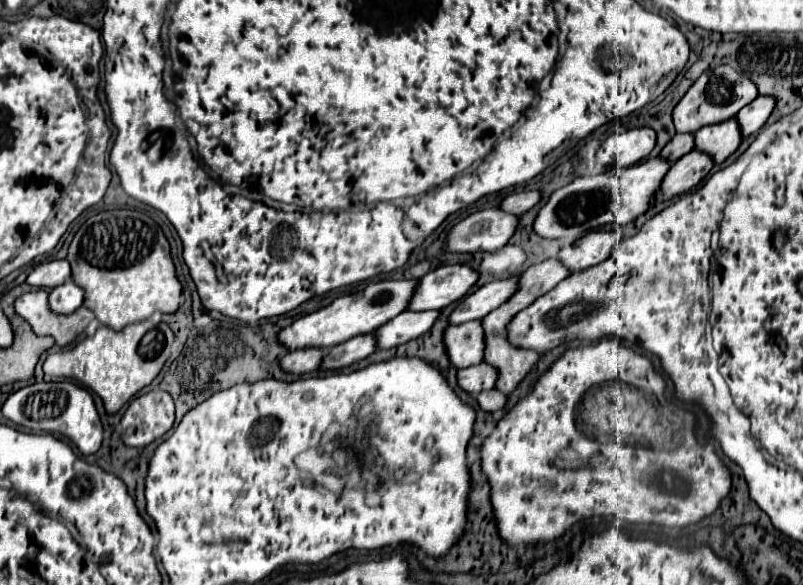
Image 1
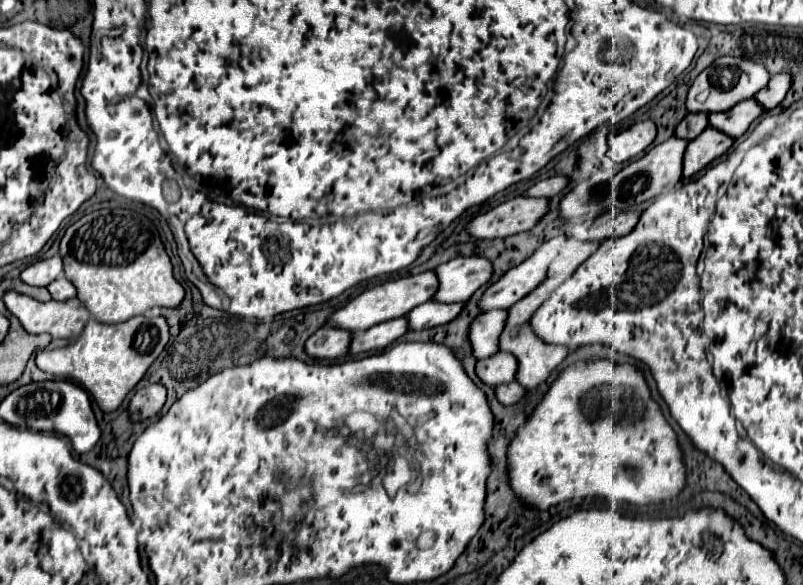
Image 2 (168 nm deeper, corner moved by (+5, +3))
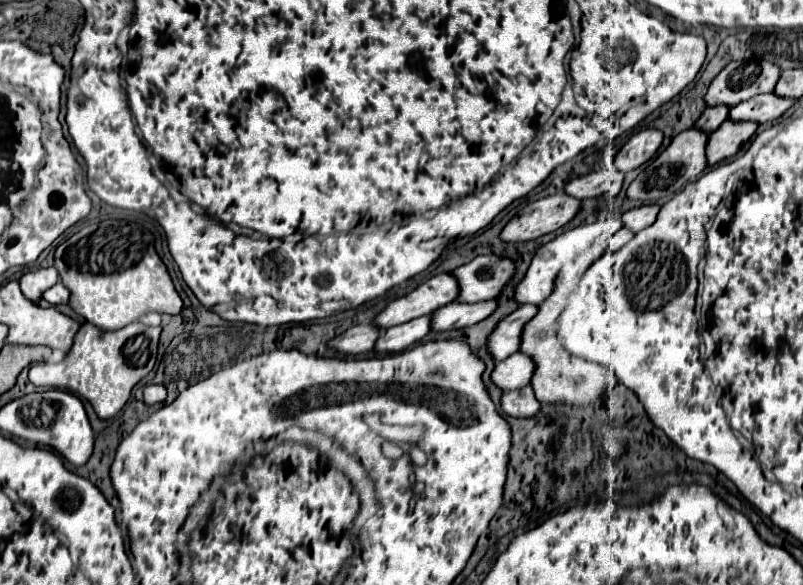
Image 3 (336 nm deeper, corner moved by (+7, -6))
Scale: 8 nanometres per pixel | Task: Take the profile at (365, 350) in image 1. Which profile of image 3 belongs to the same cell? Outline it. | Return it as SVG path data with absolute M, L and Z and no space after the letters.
M432 316L414 318L402 326L392 326L382 332L376 344L376 352L402 352L414 342L422 340L432 330Z

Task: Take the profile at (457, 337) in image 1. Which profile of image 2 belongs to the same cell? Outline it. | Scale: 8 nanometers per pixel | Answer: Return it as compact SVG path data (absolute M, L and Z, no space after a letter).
M504 309L486 311L472 319L468 339L474 359L486 359L496 353L496 339L500 337L500 327L504 327Z

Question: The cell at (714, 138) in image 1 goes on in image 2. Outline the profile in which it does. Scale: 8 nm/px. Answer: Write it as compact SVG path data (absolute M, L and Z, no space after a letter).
M754 99L740 101L736 107L732 107L728 111L708 115L708 127L718 129L732 139L738 139L750 127L750 123L754 119L758 119L762 113L764 113L764 109Z

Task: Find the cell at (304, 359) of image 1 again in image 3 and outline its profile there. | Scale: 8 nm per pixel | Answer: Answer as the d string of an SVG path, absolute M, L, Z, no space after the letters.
M366 324L366 326L354 326L350 330L346 330L344 334L336 336L330 346L342 354L362 354L362 352L370 352L376 344L376 340L380 338L380 328L374 324Z

